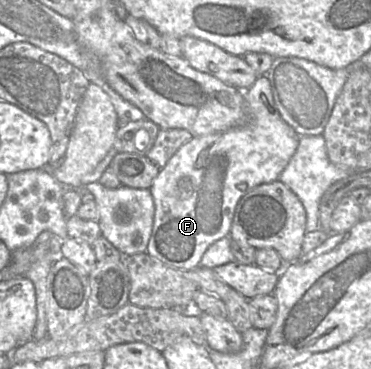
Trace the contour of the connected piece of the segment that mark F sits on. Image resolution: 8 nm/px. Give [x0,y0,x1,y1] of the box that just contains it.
[146,75,300,270]

